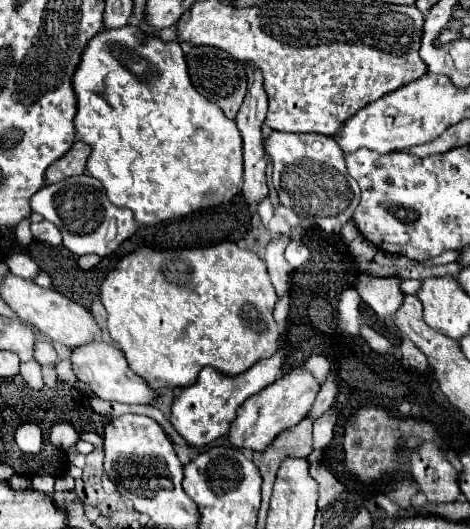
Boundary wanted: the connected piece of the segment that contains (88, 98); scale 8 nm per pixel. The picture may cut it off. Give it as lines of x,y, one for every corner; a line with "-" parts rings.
132,24
118,30
104,28
86,44
72,78
72,88
76,94
74,130
92,148
86,170
102,182
110,202
134,212
136,222
152,226
194,210
220,206
240,192
243,143
236,122
196,92
178,42
144,34

